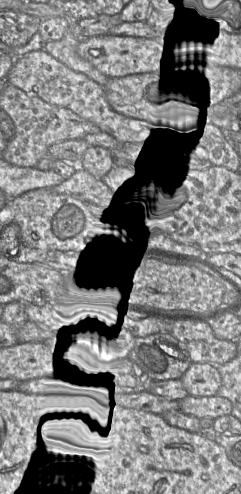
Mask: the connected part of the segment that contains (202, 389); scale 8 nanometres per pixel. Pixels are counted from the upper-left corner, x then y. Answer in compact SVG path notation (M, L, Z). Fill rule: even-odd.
M191 363L179 380L187 394L195 397L214 396L221 387L217 366L209 363Z

